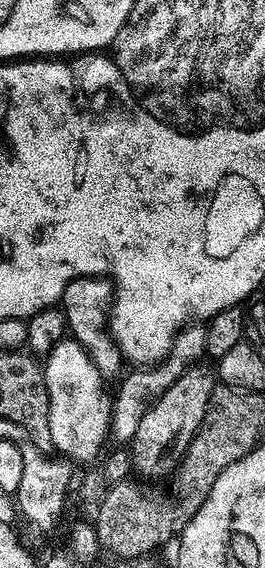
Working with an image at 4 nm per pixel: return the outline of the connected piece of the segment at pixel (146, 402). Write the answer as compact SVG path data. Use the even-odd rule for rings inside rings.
M205 325L188 326L178 333L172 348L161 362L151 365L149 368L131 369L134 371L119 384L118 394L116 390L112 398L110 431L113 437L118 437L123 444L133 440L136 436L136 428L140 428L140 420L144 420L144 412L148 412L155 400L164 392L168 392L168 388L172 388L172 384L176 384L176 380L180 380L180 376L184 376L184 372L195 369L201 363L198 361L207 357L205 334Z

